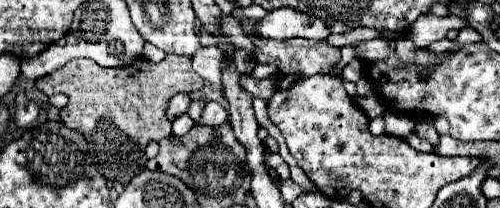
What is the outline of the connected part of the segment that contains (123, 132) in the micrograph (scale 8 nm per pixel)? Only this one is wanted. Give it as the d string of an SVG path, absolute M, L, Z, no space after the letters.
M165 56L163 62L155 64L149 62L147 58L137 58L125 66L117 68L101 68L99 64L91 60L69 60L63 68L55 70L49 76L37 78L37 88L41 92L51 92L51 94L67 94L69 104L61 110L61 122L73 130L81 130L87 144L89 144L89 154L97 166L97 170L109 180L109 182L119 182L127 184L135 174L145 170L147 156L145 156L145 146L151 140L163 140L171 136L171 122L165 118L165 108L171 96L179 92L195 92L203 88L203 78L191 68L191 58L187 56Z

